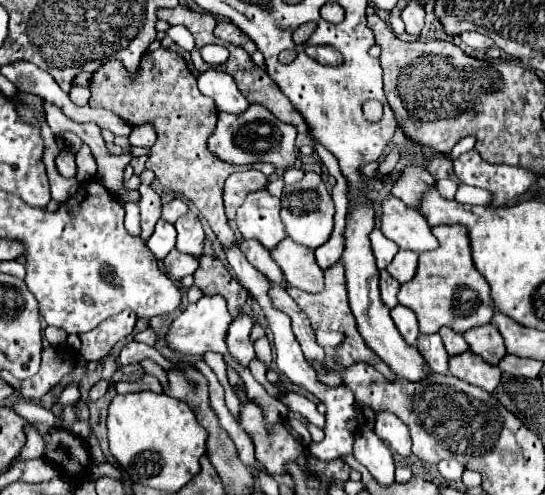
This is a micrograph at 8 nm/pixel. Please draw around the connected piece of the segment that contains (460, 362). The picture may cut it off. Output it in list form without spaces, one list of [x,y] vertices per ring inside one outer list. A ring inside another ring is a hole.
[[[471,350],[449,358],[449,372],[455,378],[487,392],[493,392],[501,380],[501,370],[493,364],[487,364],[485,360],[479,360],[479,356],[475,356]]]

